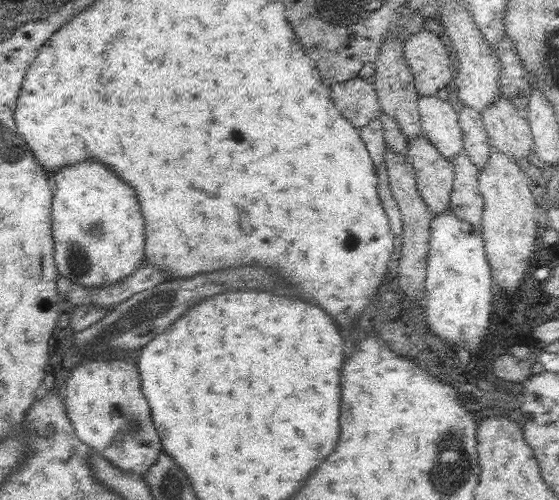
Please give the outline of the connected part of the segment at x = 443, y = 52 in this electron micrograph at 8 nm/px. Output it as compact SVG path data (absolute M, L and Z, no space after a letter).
M432 25L411 35L403 43L403 52L419 95L436 95L443 87L452 86L450 56Z

